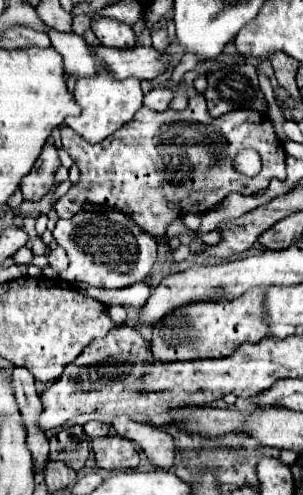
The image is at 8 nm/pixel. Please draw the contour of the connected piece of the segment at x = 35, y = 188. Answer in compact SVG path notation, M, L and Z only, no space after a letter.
M45 145L41 155L39 155L39 161L37 165L23 177L21 181L21 191L23 191L23 197L25 199L41 199L47 191L53 189L53 177L55 177L55 171L61 167L59 163L59 155L57 155L57 149L53 145Z

